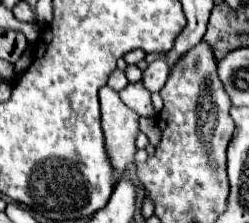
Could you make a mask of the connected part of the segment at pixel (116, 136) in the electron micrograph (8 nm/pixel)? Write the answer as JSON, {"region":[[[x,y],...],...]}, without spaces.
{"region":[[[104,86],[100,90],[100,118],[110,164],[116,172],[124,172],[134,164],[138,114],[120,100],[116,90]]]}

